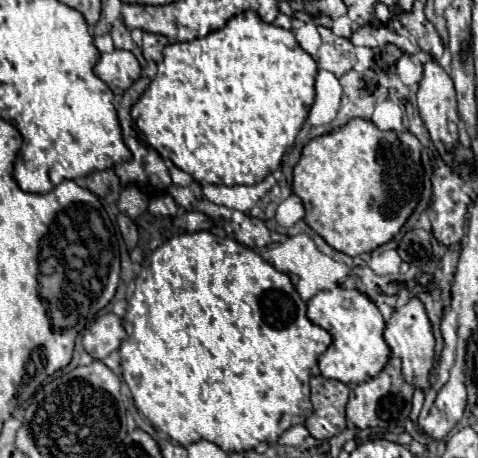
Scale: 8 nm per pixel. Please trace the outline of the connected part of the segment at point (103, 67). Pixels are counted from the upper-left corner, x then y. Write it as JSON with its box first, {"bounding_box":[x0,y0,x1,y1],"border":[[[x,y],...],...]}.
{"bounding_box":[94,50,142,96],"border":[[[114,50],[110,54],[102,54],[94,72],[110,86],[116,96],[122,96],[140,78],[142,68],[132,52]]]}

